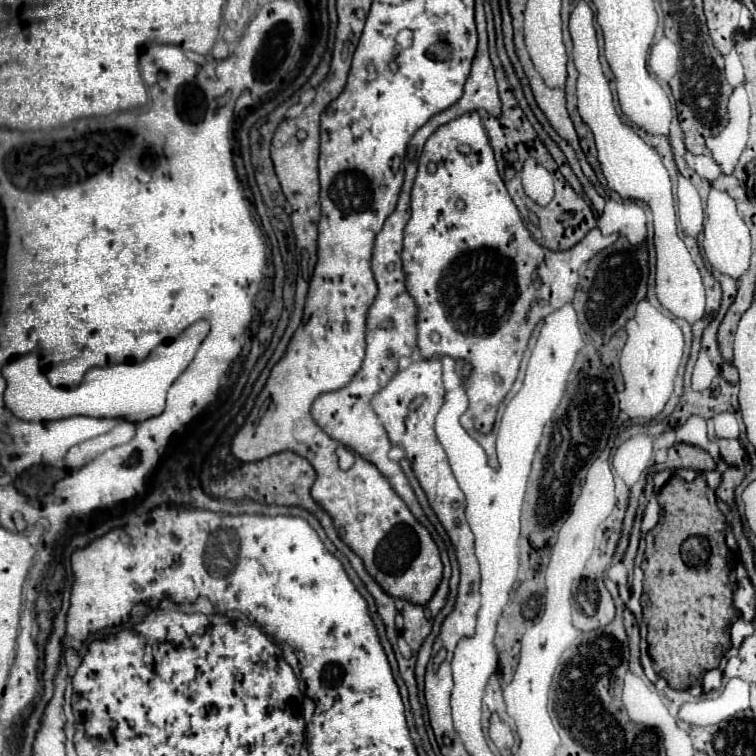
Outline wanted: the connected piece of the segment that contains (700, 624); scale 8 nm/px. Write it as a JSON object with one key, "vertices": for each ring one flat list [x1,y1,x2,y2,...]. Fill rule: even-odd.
{"vertices":[[699,474,693,482,685,482,681,476,671,480,657,494,661,506,659,524,647,534,645,560,641,564,645,572,643,592,649,602,645,610,649,656,655,672,667,680,675,690,687,690,701,686,705,672,717,668,715,646,727,646,725,628,737,620,733,608,735,562,725,544,725,516,717,506,715,492,707,486,705,474],[689,536,703,536,709,540,711,556,707,566,689,568,681,558,681,544]]}

